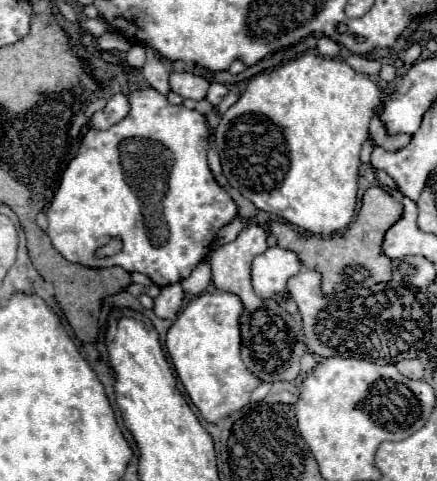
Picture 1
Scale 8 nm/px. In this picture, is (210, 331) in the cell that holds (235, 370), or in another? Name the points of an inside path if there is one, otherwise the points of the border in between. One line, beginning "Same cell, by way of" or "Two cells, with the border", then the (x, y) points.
Same cell, by way of (237, 363), (210, 338)

